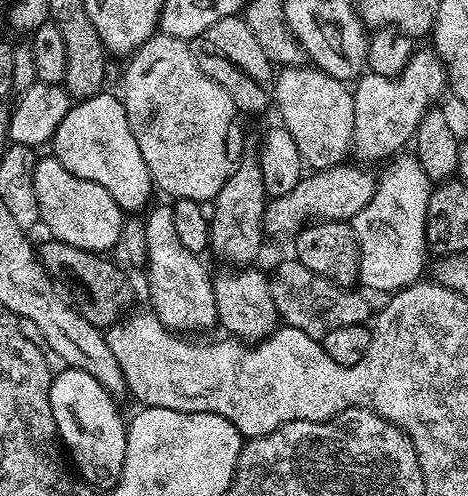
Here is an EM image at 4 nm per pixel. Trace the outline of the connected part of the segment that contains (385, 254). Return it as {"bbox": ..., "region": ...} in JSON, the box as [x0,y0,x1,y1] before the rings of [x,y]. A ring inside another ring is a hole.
{"bbox":[350,156,430,295],"region":[[[397,156],[387,166],[389,169],[379,174],[375,195],[350,222],[360,244],[359,284],[365,285],[365,290],[381,289],[384,295],[416,284],[421,280],[420,272],[426,269],[424,228],[428,222],[430,182],[415,156],[404,156]]]}

